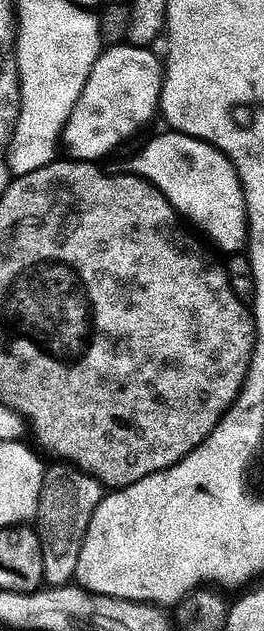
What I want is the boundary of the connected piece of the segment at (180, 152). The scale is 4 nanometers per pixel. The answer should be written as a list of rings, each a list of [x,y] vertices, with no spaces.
[[[171,130],[165,133],[165,136],[154,137],[133,158],[131,171],[154,185],[189,225],[197,224],[224,251],[224,254],[243,253],[248,242],[248,211],[244,187],[238,178],[236,167],[230,162],[230,158],[226,158],[226,154],[222,154],[205,140],[196,140],[193,136],[185,136],[182,132]]]

